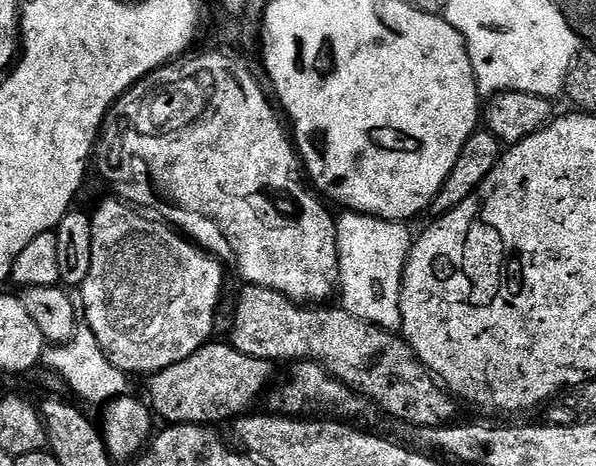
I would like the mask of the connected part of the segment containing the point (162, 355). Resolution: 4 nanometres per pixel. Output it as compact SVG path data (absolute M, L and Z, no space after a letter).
M120 200L105 201L97 210L92 210L91 216L91 271L87 275L87 279L79 286L79 305L83 310L84 324L95 335L95 339L99 339L99 347L107 355L107 359L111 359L111 363L116 369L123 370L126 375L134 375L133 373L145 373L144 375L152 375L160 369L171 367L175 363L179 363L183 359L187 359L195 351L202 349L210 340L209 337L215 333L215 322L217 317L217 304L221 301L221 288L225 285L225 273L221 270L221 265L217 261L212 261L203 250L197 245L192 245L185 237L180 237L173 229L168 229L161 221L152 221L149 217L144 217L141 211L134 206Z

